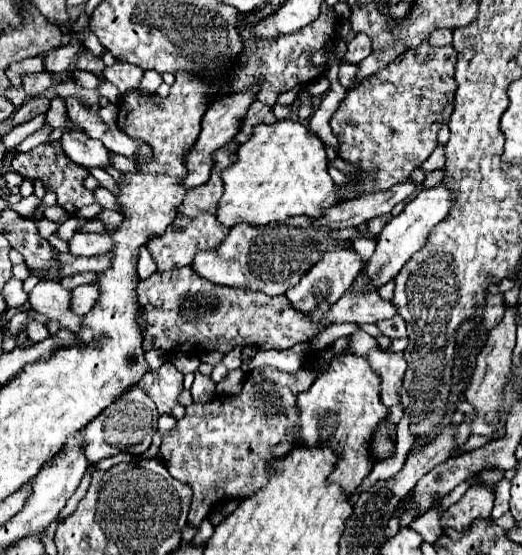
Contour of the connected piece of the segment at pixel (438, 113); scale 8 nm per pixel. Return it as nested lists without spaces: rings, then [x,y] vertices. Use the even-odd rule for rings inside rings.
[[[422,42],[346,92],[330,120],[332,132],[340,140],[340,156],[348,162],[358,162],[366,170],[376,168],[374,178],[358,178],[360,186],[352,196],[390,188],[410,176],[432,154],[438,146],[438,130],[452,114],[458,86],[454,66],[456,50],[452,44],[434,48]]]

